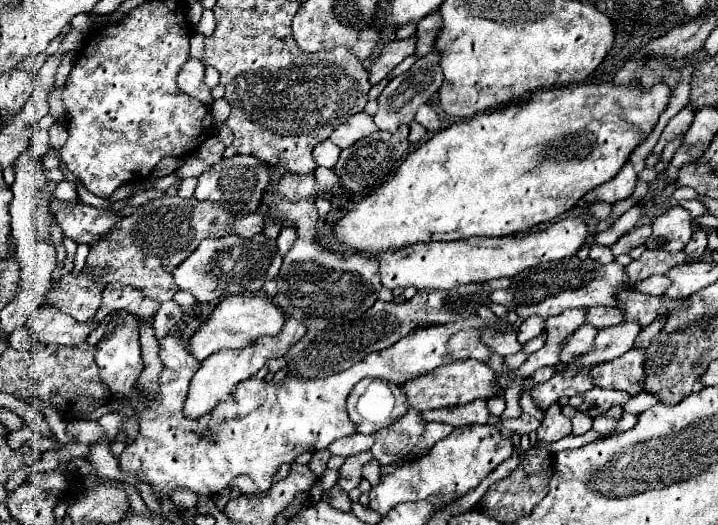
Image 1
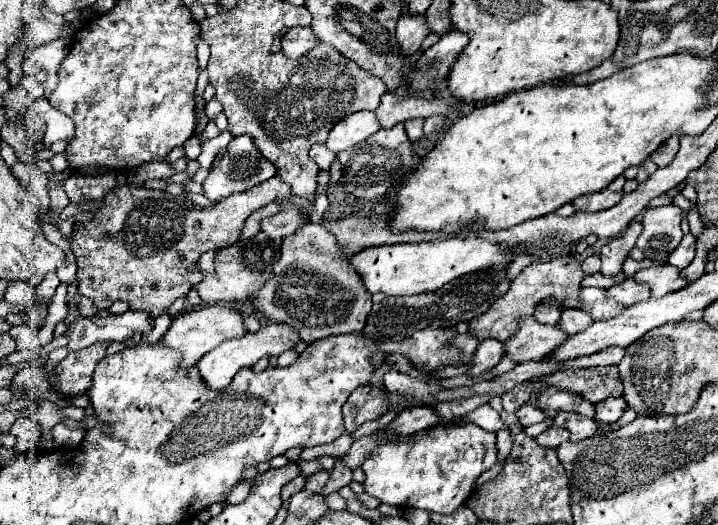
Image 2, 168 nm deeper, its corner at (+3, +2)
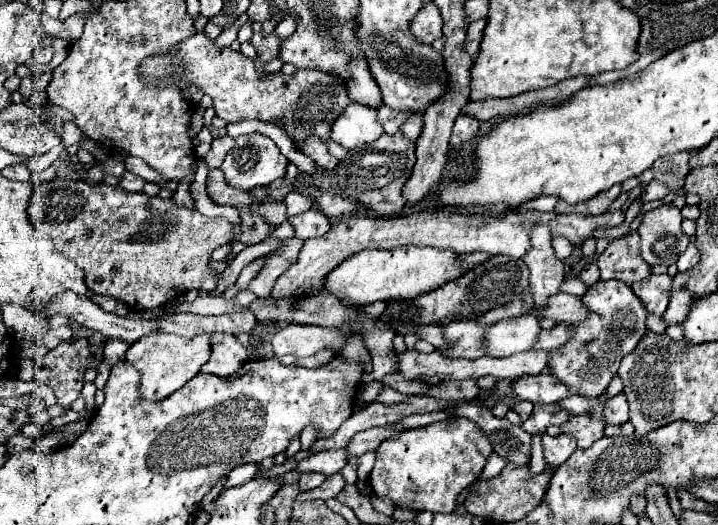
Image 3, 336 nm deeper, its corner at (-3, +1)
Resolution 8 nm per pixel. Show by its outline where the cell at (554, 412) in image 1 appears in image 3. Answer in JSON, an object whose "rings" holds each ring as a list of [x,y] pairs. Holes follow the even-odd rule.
{"rings":[[[543,435],[543,453],[545,453],[545,461],[553,467],[559,467],[563,461],[569,459],[569,455],[577,449],[575,437],[571,435],[557,435],[557,437],[549,437]]]}

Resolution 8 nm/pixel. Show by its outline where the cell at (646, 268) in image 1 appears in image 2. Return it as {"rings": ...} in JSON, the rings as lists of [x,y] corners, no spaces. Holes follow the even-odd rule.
{"rings":[[[621,272],[613,278],[609,276],[603,276],[603,274],[591,274],[591,276],[585,276],[585,280],[581,280],[581,286],[597,286],[597,288],[609,288],[609,284],[617,284],[617,282],[623,282],[627,276]]]}

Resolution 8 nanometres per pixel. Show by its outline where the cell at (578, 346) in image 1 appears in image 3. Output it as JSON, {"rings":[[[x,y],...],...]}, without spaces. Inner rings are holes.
{"rings":[[[523,315],[499,321],[485,333],[485,345],[489,357],[509,357],[513,353],[529,351],[535,347],[541,333],[539,319],[535,315]]]}

